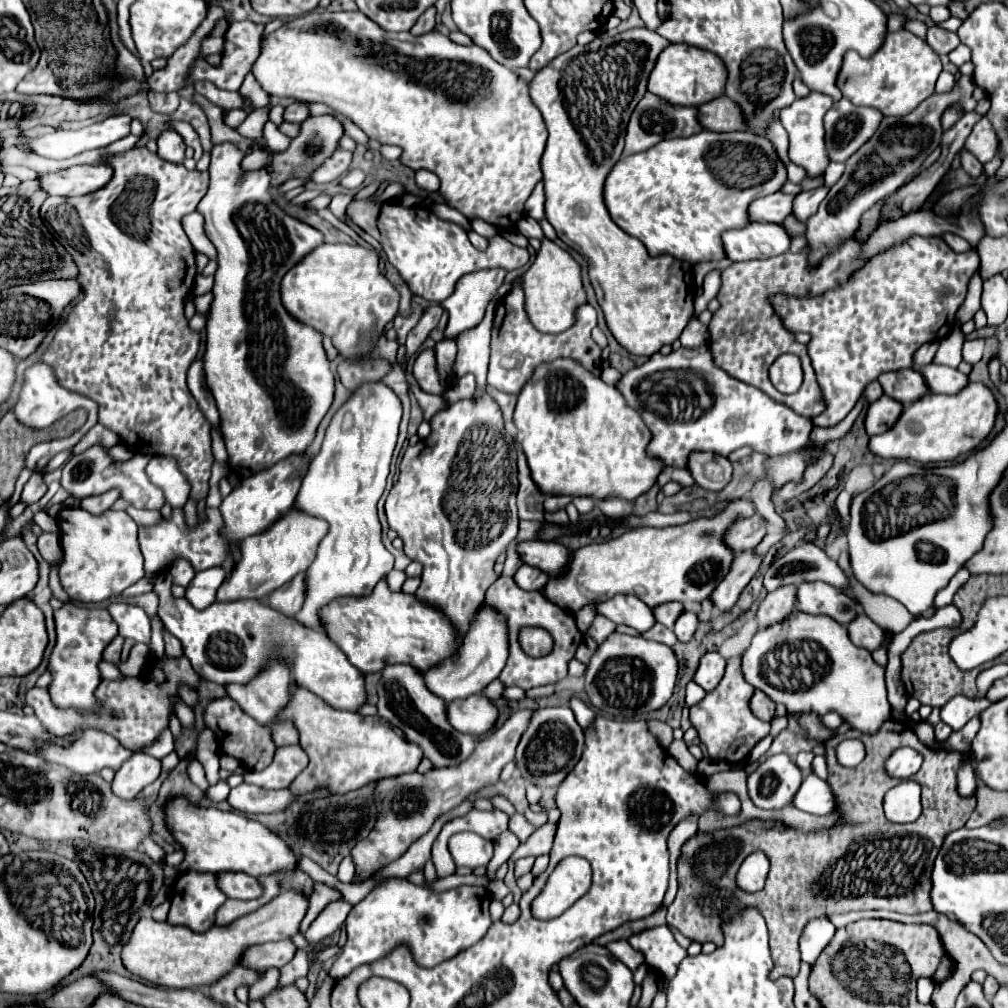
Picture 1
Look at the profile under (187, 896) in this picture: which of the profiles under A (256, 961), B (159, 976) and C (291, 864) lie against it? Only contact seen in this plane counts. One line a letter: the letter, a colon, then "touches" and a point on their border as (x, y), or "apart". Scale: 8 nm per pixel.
A: apart
B: touches (189, 927)
C: touches (199, 871)

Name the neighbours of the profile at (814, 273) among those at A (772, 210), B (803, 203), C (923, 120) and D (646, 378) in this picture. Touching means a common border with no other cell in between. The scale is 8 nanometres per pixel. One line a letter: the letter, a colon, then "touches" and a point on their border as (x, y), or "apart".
A: apart
B: apart
C: touches (826, 252)
D: touches (755, 386)

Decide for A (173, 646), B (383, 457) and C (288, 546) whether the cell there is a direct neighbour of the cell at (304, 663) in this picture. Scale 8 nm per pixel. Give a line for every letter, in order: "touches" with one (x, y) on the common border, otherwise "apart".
A: touches (176, 638)
B: touches (309, 628)
C: touches (239, 599)

